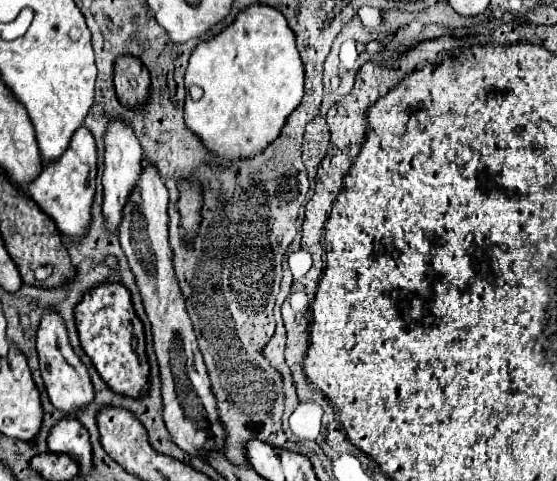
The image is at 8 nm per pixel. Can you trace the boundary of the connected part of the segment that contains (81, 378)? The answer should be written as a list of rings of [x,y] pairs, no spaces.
[[[46,307],[40,317],[40,325],[36,329],[36,351],[40,357],[40,373],[44,379],[44,387],[48,391],[50,401],[56,405],[56,409],[74,413],[76,409],[88,405],[94,399],[94,389],[92,389],[88,371],[82,365],[80,357],[70,347],[64,317],[54,307]]]

